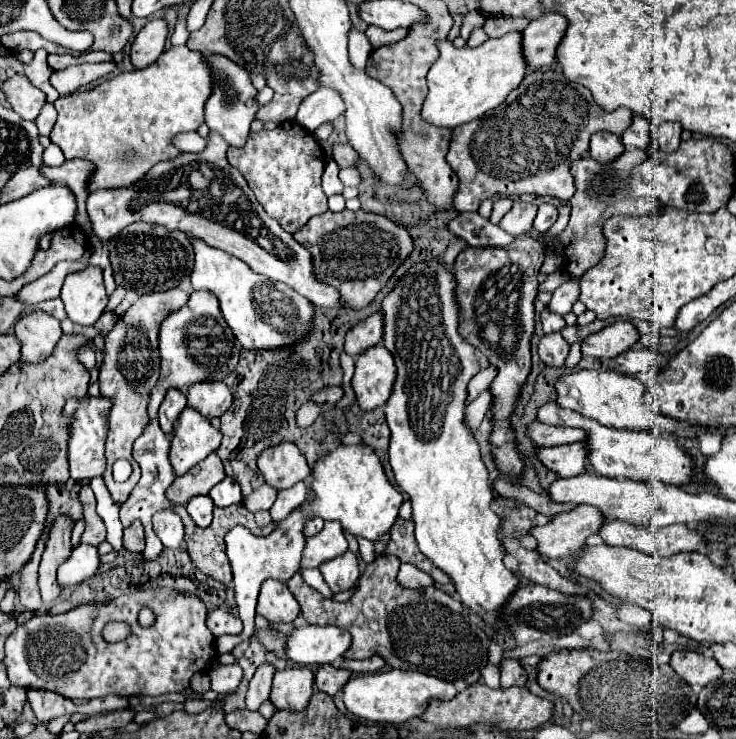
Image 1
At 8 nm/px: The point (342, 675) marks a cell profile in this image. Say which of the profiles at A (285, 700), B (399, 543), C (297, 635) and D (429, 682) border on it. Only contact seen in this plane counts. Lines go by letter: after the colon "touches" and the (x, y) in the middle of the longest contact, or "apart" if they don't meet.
A: touches (313, 682)
B: apart
C: touches (328, 664)
D: touches (346, 681)

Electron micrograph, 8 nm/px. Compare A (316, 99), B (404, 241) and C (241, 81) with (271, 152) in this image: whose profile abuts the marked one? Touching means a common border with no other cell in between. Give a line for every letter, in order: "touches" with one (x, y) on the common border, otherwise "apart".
A: touches (302, 127)
B: touches (310, 219)
C: touches (243, 146)

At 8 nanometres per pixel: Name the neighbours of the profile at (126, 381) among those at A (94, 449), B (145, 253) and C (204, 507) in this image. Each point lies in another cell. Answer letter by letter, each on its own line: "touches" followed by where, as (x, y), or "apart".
A: touches (107, 431)
B: touches (157, 291)
C: apart

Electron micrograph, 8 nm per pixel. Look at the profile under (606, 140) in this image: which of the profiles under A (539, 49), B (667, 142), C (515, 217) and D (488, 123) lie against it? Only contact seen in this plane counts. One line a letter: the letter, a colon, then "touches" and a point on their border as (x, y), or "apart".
A: apart
B: apart
C: apart
D: touches (600, 131)

